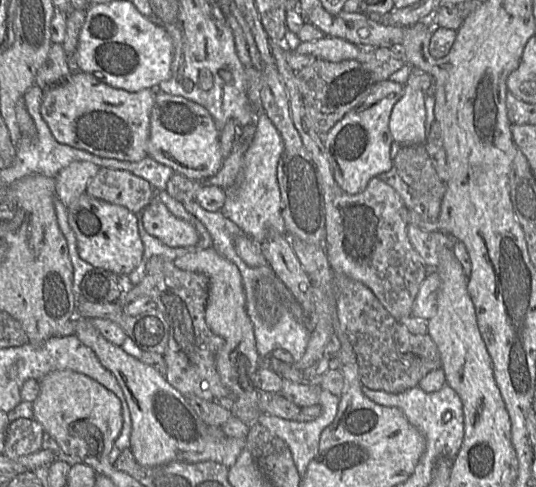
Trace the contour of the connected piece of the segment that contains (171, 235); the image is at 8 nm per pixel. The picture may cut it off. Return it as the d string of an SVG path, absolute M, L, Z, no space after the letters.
M157 195L142 209L142 222L148 234L169 247L193 247L199 241L195 227L174 216Z

